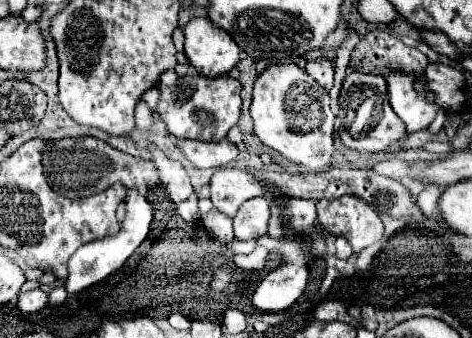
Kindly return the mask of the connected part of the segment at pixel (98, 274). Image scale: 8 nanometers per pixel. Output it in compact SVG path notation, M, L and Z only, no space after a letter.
M134 189L128 191L126 197L126 217L120 225L120 231L112 237L104 237L98 239L96 243L86 243L82 245L72 259L68 261L68 279L66 279L66 291L68 293L80 293L86 287L106 279L108 275L112 275L118 267L122 267L122 263L136 251L136 247L146 239L148 231L150 231L150 221L152 221L152 209L148 205L148 201Z

